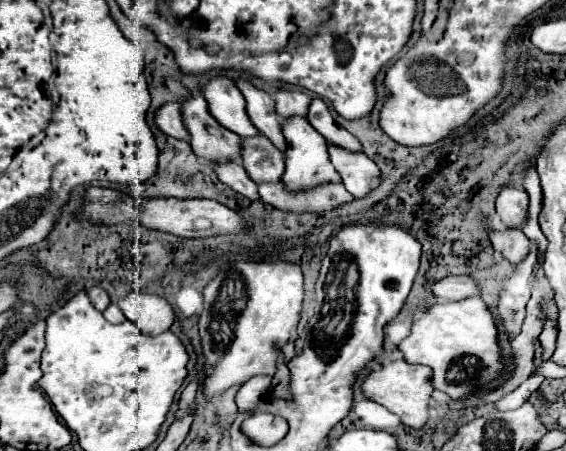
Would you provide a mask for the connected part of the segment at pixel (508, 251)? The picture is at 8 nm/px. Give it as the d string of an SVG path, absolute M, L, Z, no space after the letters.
M522 230L490 232L490 242L494 250L500 252L512 266L520 264L530 252L530 240L522 234Z

